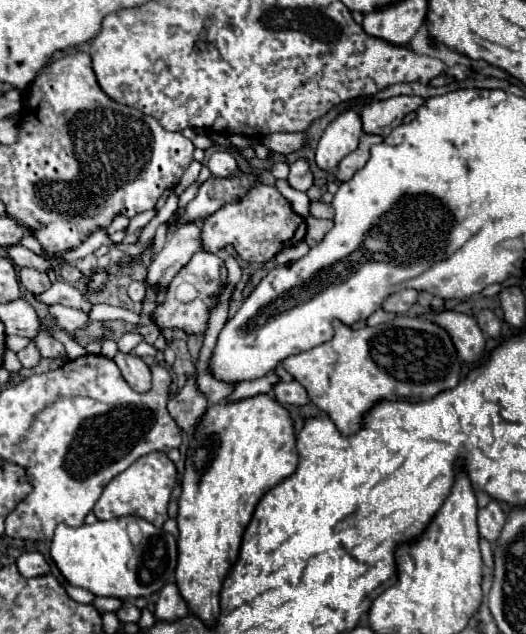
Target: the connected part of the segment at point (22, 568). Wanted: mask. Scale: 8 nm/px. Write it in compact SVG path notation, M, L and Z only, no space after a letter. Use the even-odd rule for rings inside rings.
M26 552L16 560L18 572L26 578L36 578L36 576L44 576L50 574L50 566L46 562L46 558L40 552Z

